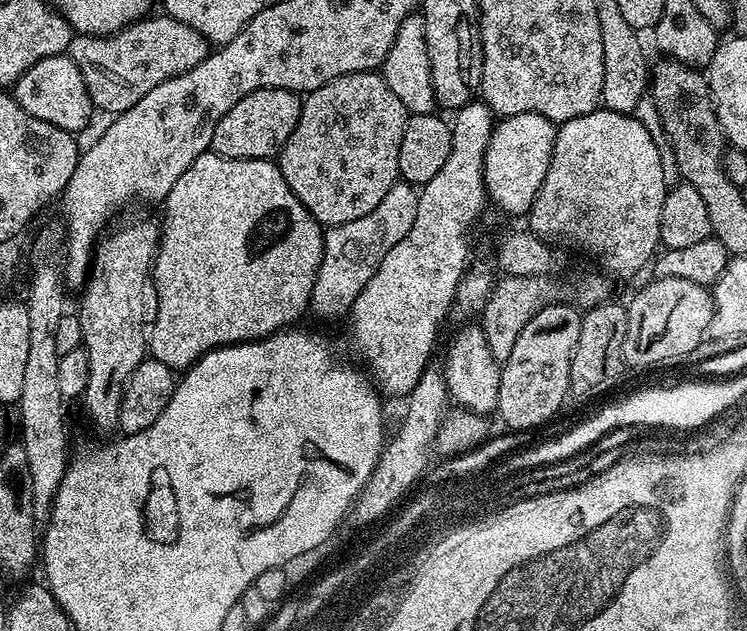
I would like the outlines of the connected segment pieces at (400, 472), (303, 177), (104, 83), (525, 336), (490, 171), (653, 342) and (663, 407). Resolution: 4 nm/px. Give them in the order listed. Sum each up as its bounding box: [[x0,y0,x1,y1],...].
[[350,366,450,524],[278,70,409,226],[66,14,210,114],[496,302,581,434],[484,114,557,217],[622,278,712,369],[612,382,728,430]]

